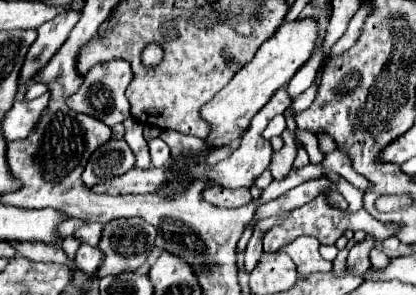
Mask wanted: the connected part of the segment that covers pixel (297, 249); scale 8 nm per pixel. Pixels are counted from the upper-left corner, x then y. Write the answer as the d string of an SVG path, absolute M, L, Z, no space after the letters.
M301 236L293 240L293 244L287 244L285 248L281 248L281 252L287 252L293 258L299 276L309 276L315 272L331 272L333 268L331 262L321 258L319 242L311 236Z

